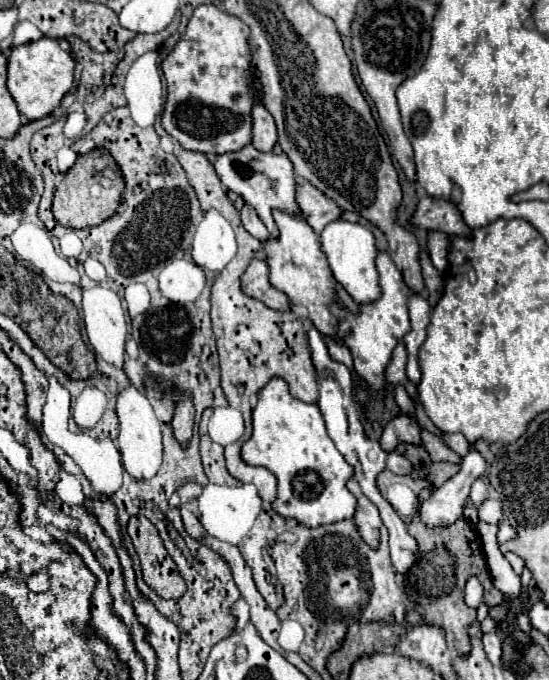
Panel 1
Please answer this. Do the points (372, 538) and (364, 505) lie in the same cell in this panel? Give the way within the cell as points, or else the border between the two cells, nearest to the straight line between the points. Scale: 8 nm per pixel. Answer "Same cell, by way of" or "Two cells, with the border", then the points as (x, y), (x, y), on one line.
Same cell, by way of (370, 535)

